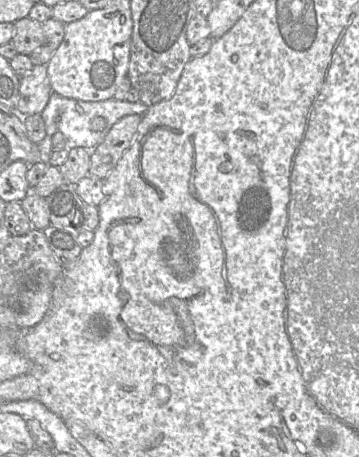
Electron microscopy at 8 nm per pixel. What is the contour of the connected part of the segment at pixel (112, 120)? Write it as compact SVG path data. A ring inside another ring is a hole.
M55 92L51 93L48 104L41 113L45 122L46 136L38 143L39 159L44 163L48 163L53 151L52 136L56 132L61 132L66 138L66 149L70 150L76 147L83 147L90 152L103 142L112 126L122 117L131 114L143 116L148 107L138 102L128 102L126 100L119 101L114 97L104 101L81 101L72 98L63 97ZM95 117L103 117L106 120L106 127L102 131L92 131L90 123Z

